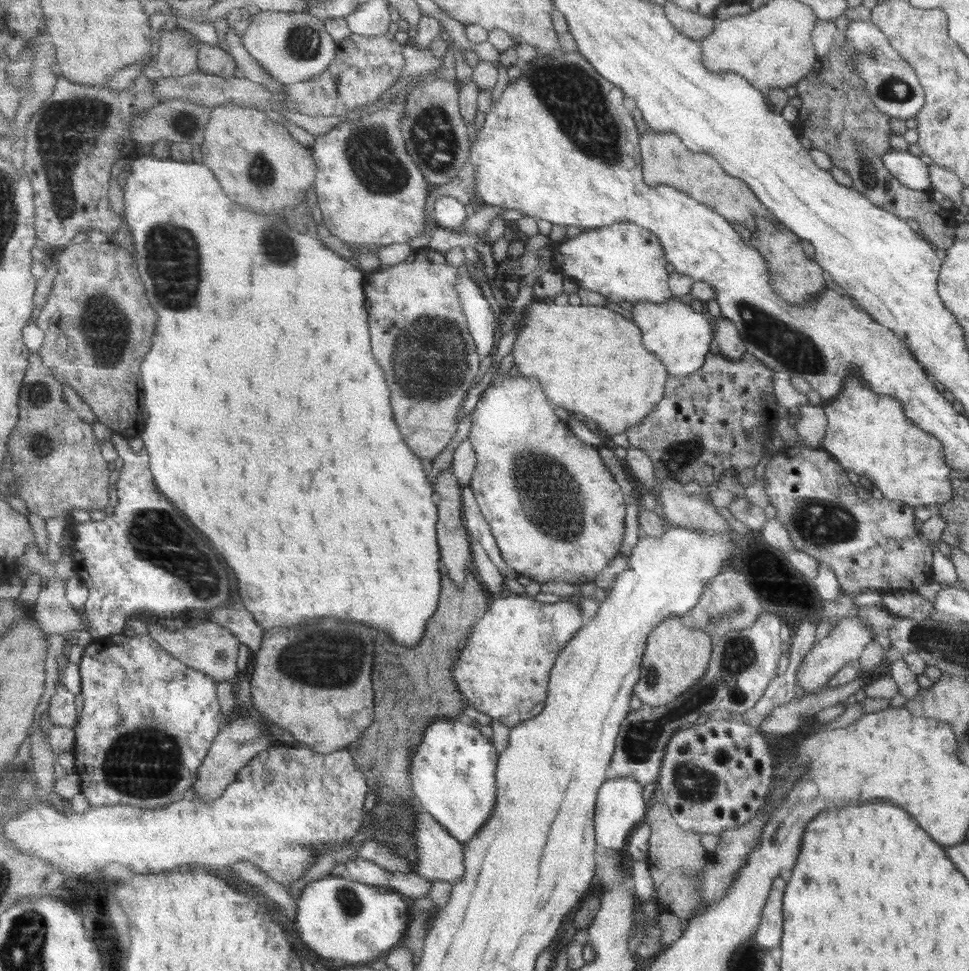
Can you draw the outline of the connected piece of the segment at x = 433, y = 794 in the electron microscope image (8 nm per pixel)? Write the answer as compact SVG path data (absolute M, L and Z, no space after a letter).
M462 717L435 719L427 729L423 741L412 752L411 777L413 792L418 801L457 837L461 844L469 843L481 827L489 822L493 809L497 807L497 759L499 755L493 743L481 732L479 727L464 723Z

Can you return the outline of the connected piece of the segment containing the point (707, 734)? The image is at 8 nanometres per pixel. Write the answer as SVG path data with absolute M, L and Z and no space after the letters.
M703 717L696 725L679 729L670 739L657 784L664 802L670 806L682 829L718 835L753 818L753 812L760 810L766 801L775 773L776 763L769 754L763 734L757 734L757 728L733 720L718 721Z

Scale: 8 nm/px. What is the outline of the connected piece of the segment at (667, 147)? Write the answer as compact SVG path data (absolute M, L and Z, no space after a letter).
M651 130L640 136L640 148L644 165L644 179L649 186L669 185L689 194L729 223L741 224L749 232L756 231L757 216L774 220L772 214L757 200L745 181L729 176L718 161L705 153L693 153L683 140L672 133Z

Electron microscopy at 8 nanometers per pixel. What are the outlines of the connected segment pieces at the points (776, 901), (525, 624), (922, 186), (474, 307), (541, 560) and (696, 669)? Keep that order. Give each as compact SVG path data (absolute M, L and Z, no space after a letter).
M777 876L771 881L765 903L761 907L760 926L757 926L753 940L763 948L771 949L780 946L782 933L781 897L785 888L785 880Z
M509 595L490 599L488 612L469 635L454 676L470 706L510 729L539 716L549 698L549 681L561 651L585 626L578 604L543 603L533 596Z
M890 151L881 156L885 169L905 187L914 191L930 192L931 181L927 165L909 152Z
M467 267L460 268L460 280L457 285L468 317L469 330L476 341L477 352L481 357L489 356L496 350L498 338L497 316L493 316L491 304L483 296L478 284L473 282Z
M497 368L491 386L472 411L471 440L478 458L470 488L487 519L505 561L537 583L593 583L622 548L626 505L621 486L601 458L599 447L577 438L555 414L537 378L511 376Z
M669 616L649 635L640 682L635 687L636 696L642 703L651 706L667 705L675 701L705 674L711 654L711 636L697 628L691 628L688 618Z

